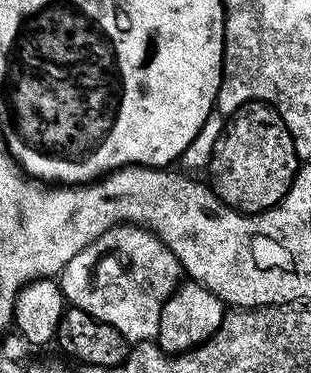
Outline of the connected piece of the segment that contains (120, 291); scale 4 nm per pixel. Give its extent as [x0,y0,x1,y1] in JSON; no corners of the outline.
[58,224,182,344]

